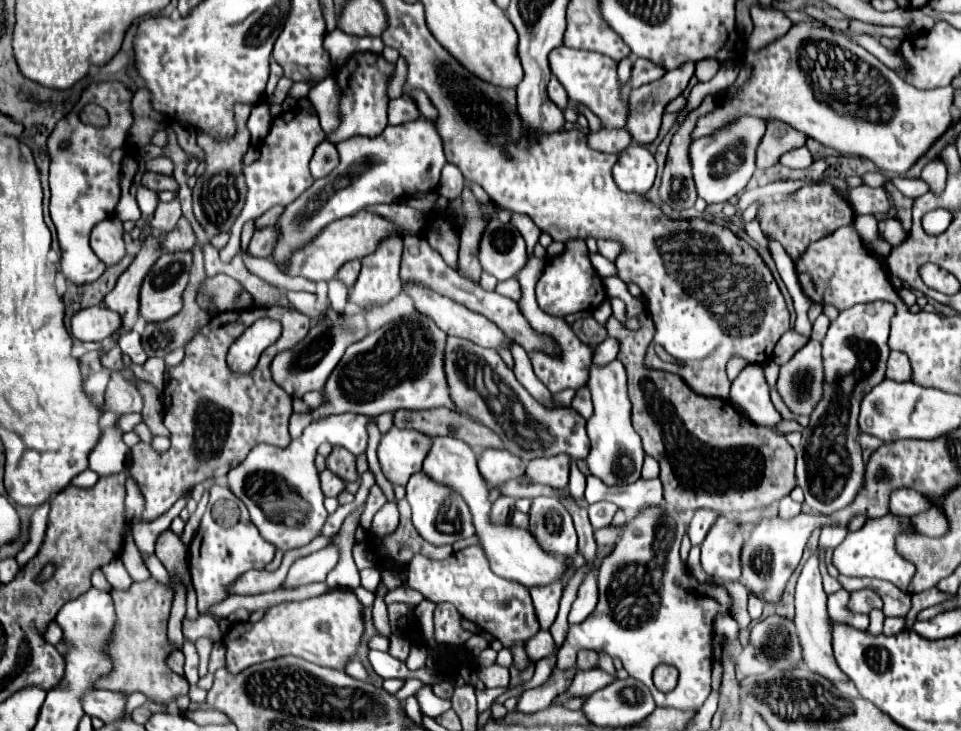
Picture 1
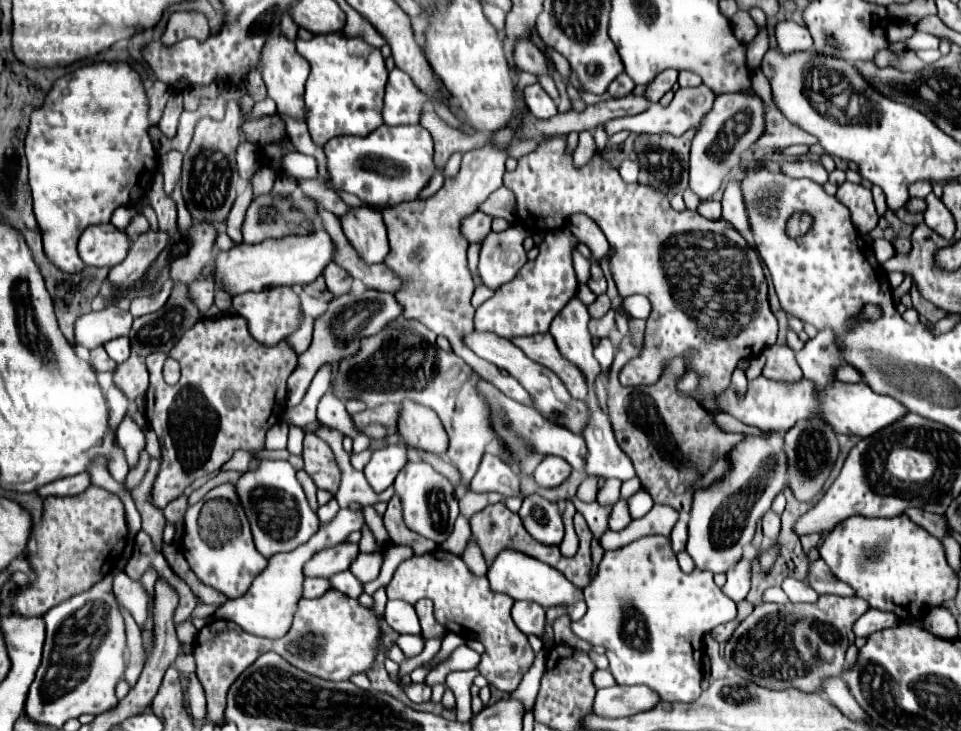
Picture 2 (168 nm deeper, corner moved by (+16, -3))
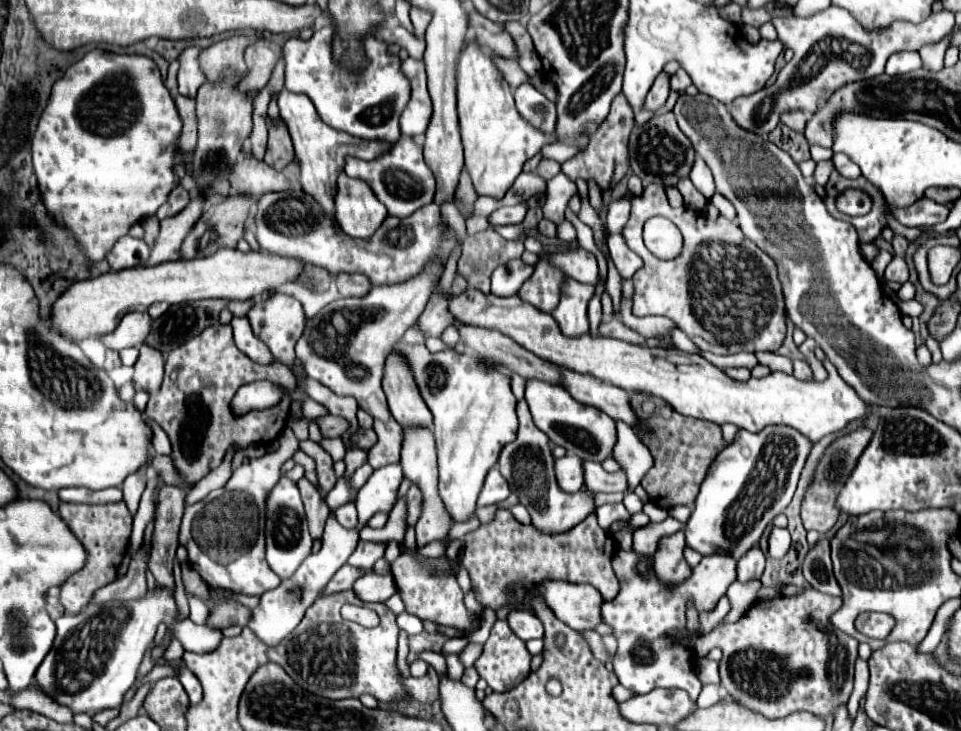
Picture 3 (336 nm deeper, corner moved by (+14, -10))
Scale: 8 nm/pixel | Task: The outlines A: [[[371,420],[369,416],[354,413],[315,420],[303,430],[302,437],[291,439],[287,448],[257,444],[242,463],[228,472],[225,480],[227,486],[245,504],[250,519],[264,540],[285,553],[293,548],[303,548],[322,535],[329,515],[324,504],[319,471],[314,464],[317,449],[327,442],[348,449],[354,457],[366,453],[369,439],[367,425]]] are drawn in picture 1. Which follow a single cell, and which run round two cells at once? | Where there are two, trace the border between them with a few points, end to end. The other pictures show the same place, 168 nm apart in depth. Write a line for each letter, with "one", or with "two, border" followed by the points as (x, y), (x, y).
A: one

